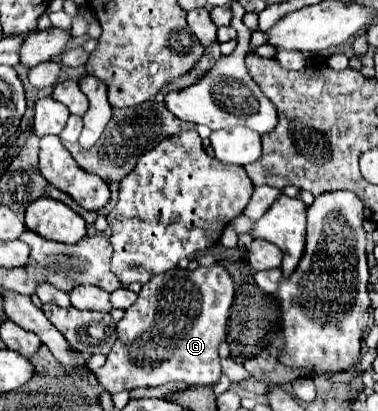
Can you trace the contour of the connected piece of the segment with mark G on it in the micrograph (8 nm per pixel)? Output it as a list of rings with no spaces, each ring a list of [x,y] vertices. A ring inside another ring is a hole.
[[[219,264],[199,266],[193,272],[175,268],[151,278],[147,284],[143,284],[135,306],[129,306],[125,310],[125,318],[117,322],[119,338],[111,348],[105,366],[95,372],[99,384],[109,394],[117,394],[123,390],[129,392],[141,386],[161,386],[167,382],[185,382],[189,386],[215,386],[221,378],[217,344],[227,340],[227,318],[233,296],[233,280],[229,272]]]

